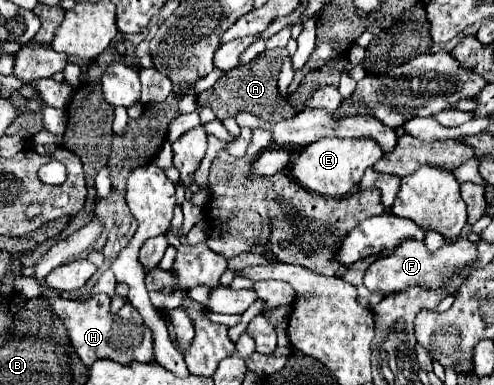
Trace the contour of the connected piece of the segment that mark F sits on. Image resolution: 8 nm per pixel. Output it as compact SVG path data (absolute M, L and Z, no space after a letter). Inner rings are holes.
M467 239L447 241L437 253L429 253L425 243L405 241L397 247L397 251L389 257L377 259L365 273L365 287L369 291L383 293L383 297L405 291L409 287L425 287L431 285L431 277L453 277L457 271L477 261L477 247Z

